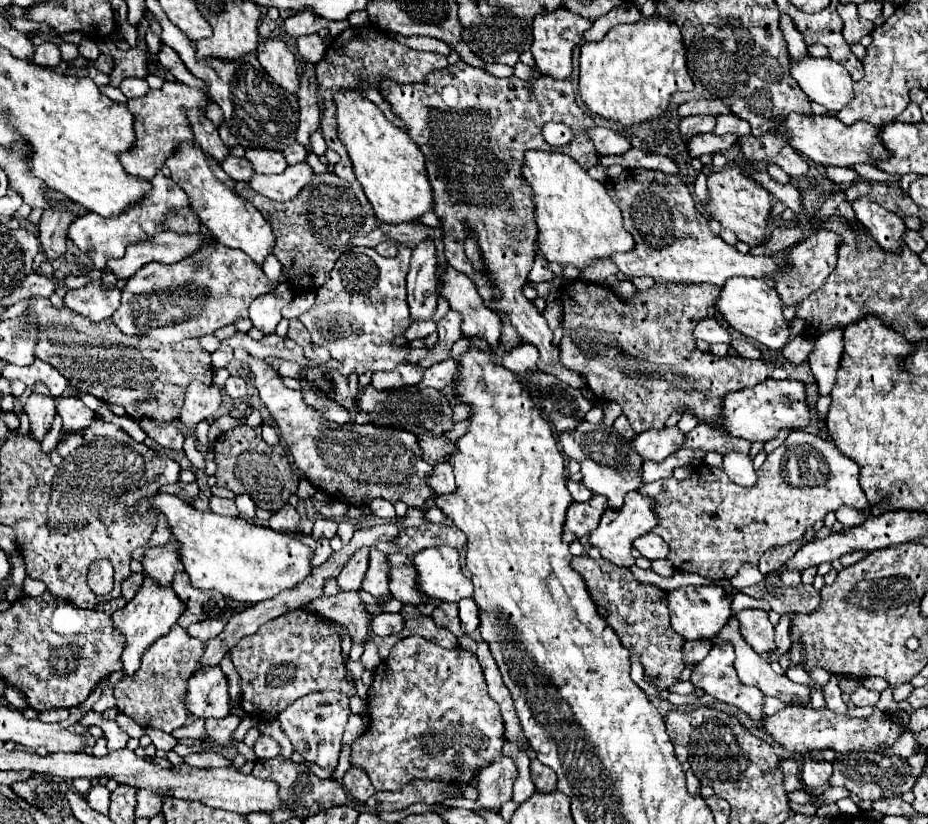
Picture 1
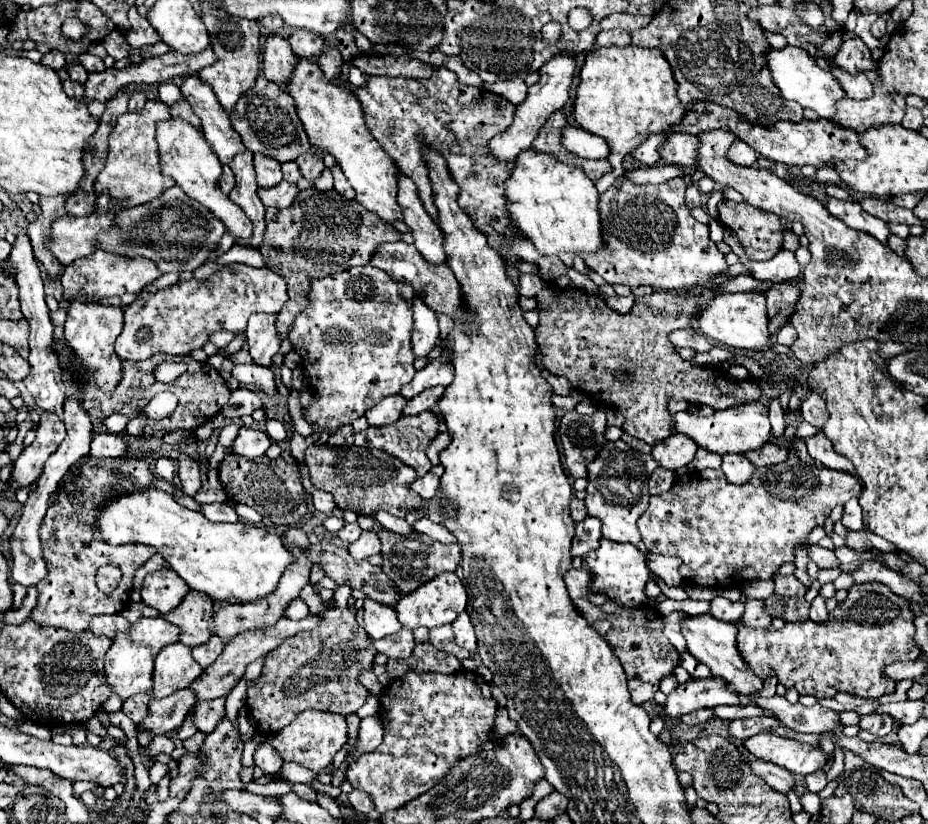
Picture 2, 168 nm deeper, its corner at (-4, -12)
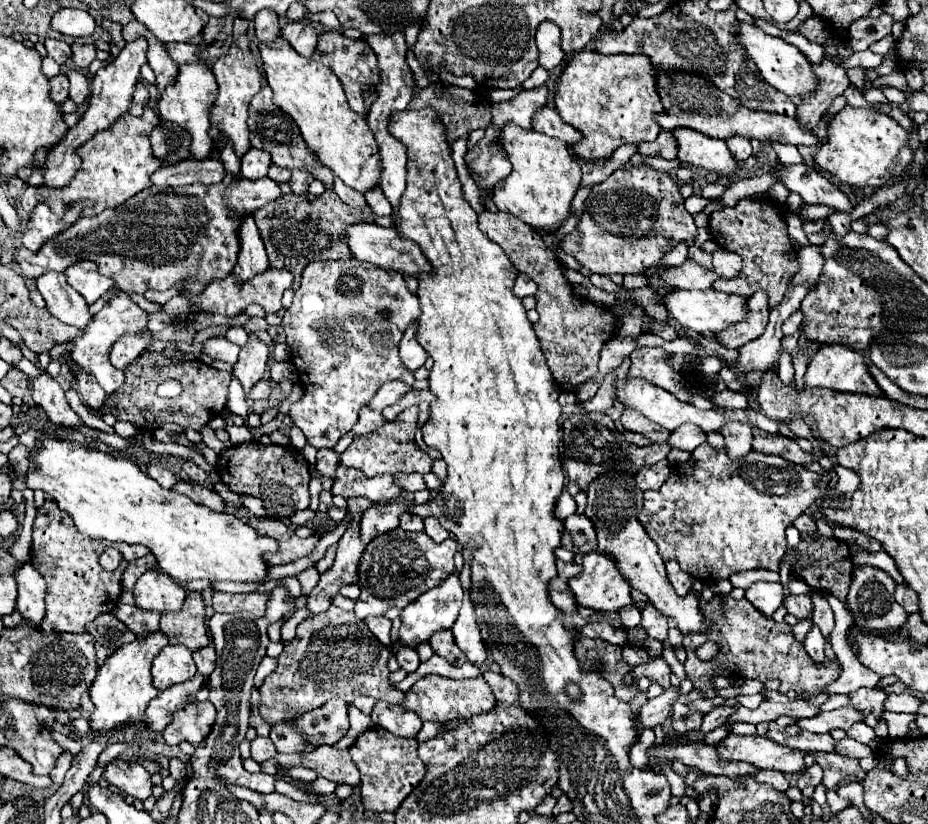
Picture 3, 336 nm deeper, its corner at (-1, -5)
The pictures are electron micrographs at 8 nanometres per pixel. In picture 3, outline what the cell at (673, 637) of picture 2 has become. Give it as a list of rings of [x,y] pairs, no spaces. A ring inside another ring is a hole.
[[[647,604],[647,608],[641,612],[643,618],[641,618],[641,626],[645,628],[647,636],[655,638],[655,640],[667,640],[667,616],[663,616],[653,604]]]

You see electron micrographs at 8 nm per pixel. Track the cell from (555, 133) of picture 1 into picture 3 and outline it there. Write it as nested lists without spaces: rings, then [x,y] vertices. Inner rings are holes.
[[[543,108],[543,112],[539,112],[539,116],[535,116],[533,130],[547,134],[551,138],[559,138],[567,146],[573,146],[579,140],[583,140],[583,134],[579,130],[575,130],[573,126],[569,126],[567,122],[563,122],[561,116],[553,108]]]

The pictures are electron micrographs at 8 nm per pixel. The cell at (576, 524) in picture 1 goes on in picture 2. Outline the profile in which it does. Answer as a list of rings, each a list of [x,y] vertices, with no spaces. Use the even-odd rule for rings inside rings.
[[[586,517],[584,521],[576,523],[576,535],[572,539],[572,555],[574,557],[576,555],[584,557],[586,553],[598,549],[600,537],[602,537],[600,527],[602,527],[602,523],[596,517]]]

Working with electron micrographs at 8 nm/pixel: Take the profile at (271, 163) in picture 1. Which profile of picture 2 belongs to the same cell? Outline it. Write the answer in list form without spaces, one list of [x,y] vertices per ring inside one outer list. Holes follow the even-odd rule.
[[[254,155],[254,169],[258,187],[274,187],[282,181],[280,163],[276,159],[270,159],[266,155]]]

